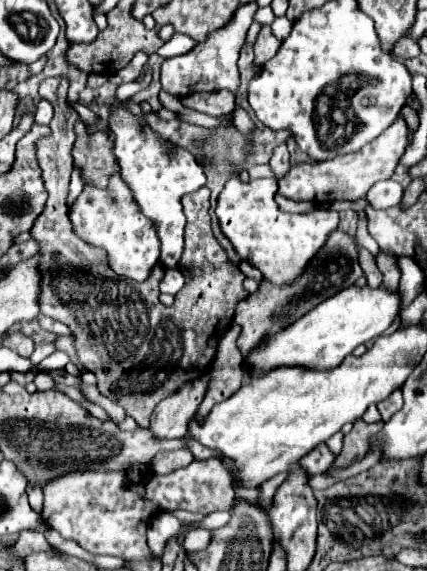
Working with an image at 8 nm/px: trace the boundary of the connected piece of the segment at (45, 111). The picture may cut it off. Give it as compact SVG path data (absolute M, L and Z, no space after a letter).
M42 99L36 106L35 121L42 125L48 125L50 119L52 119L52 105L49 101Z

